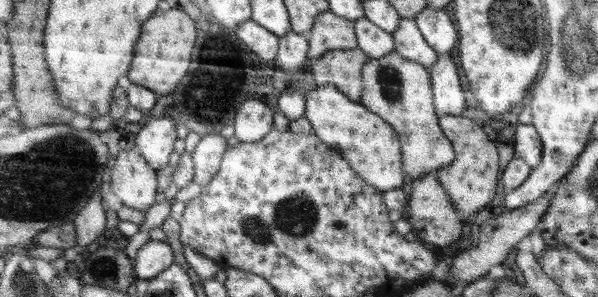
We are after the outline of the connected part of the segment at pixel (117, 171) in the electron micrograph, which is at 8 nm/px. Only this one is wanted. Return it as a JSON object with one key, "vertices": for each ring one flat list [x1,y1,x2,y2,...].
{"vertices":[[138,148,115,150,115,164,111,170,112,193,125,207,146,213,154,203,154,195,159,192,156,171]]}

